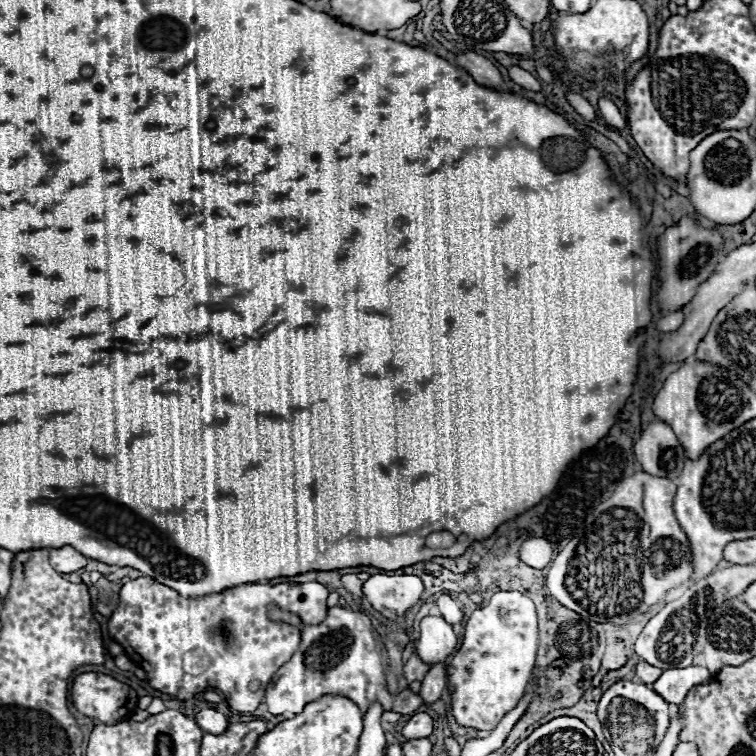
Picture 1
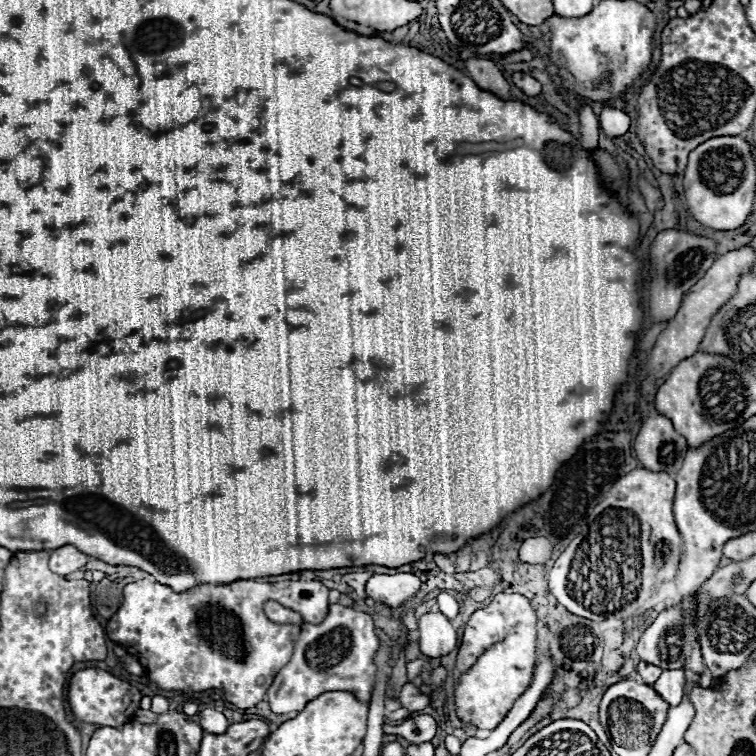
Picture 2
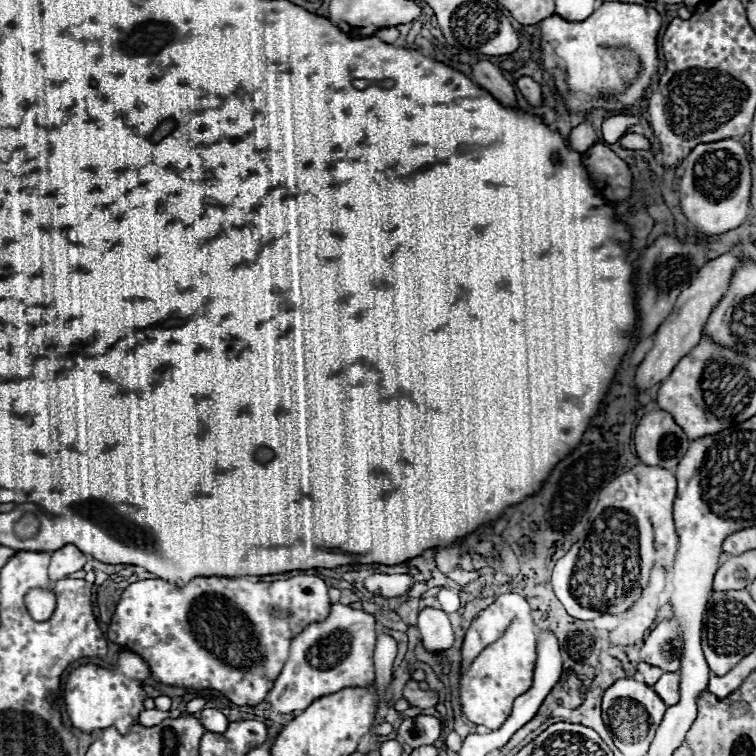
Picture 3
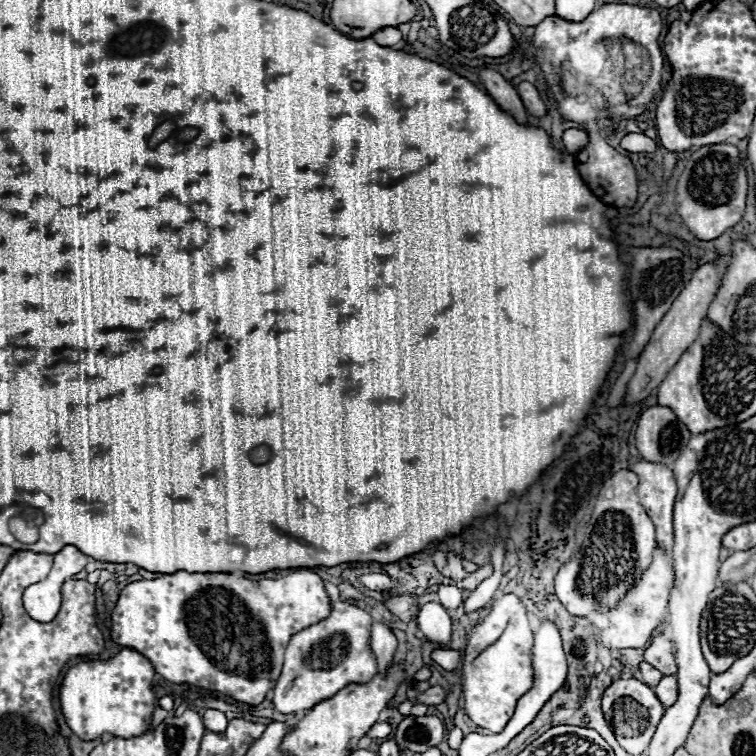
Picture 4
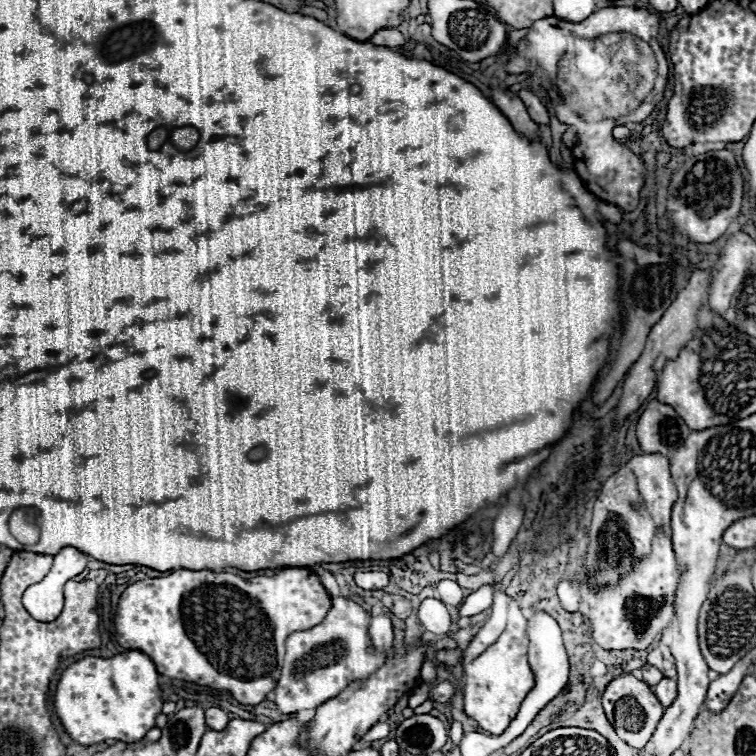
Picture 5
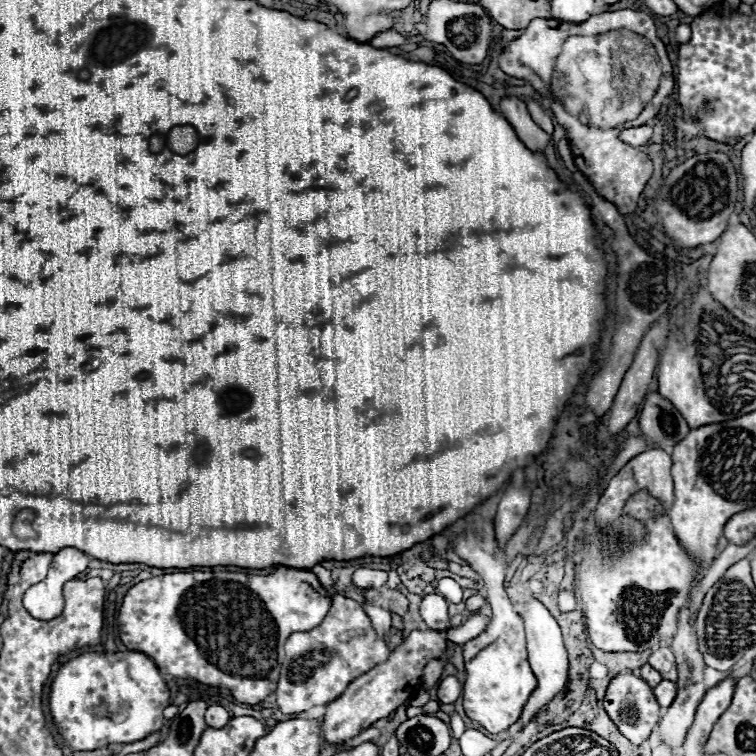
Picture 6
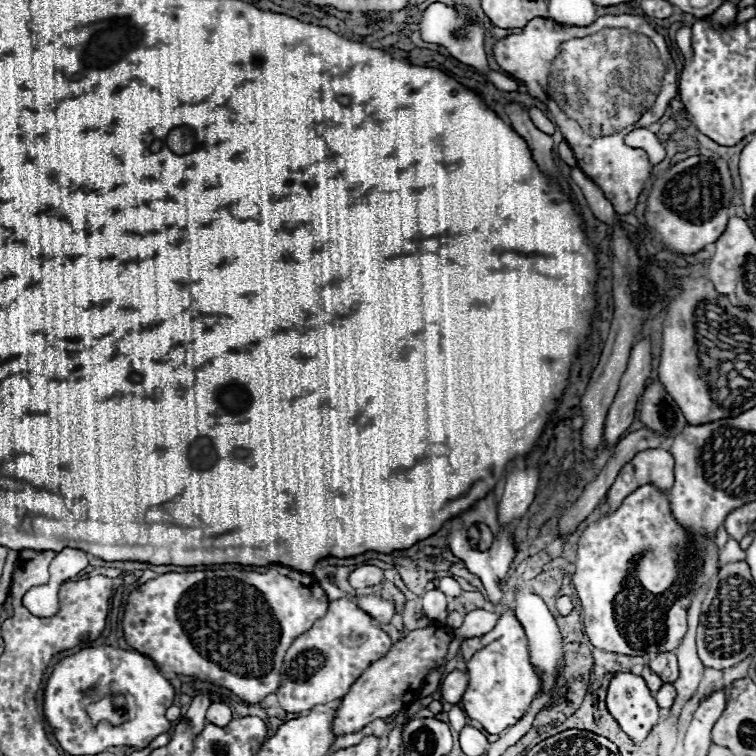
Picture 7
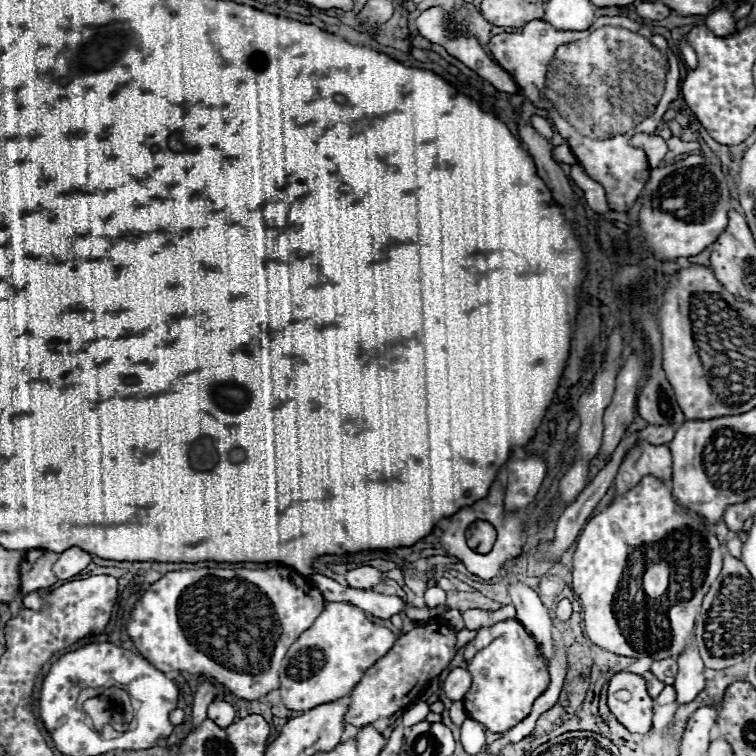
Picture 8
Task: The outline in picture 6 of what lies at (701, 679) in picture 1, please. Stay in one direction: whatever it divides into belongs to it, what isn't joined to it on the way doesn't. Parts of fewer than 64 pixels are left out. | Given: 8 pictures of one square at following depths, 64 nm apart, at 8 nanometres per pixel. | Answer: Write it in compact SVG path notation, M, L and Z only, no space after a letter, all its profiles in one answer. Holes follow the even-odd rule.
M662 680L662 682L654 688L654 694L656 694L656 698L658 698L658 704L664 706L664 708L668 708L668 706L674 702L674 698L676 698L676 684Z

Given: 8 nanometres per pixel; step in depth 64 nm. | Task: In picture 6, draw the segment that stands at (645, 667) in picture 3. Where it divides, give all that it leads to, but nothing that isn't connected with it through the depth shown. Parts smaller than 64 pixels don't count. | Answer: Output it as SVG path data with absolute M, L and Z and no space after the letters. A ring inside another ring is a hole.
M644 664L642 666L642 678L648 682L650 688L654 688L654 686L658 686L662 682L662 676L650 664Z

